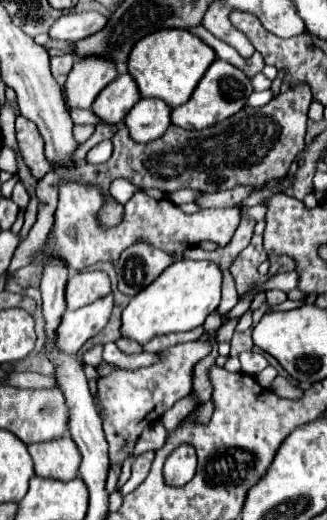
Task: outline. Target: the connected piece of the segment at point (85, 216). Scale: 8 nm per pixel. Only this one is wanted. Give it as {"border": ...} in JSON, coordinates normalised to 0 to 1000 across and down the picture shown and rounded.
{"border":[[[196,354],[183,362],[183,388],[165,412],[159,458],[128,469],[128,477],[116,481],[116,496],[104,496],[104,508],[135,512],[153,492],[171,492],[220,523],[245,523],[294,504],[355,504],[373,481],[385,481],[428,458],[453,458],[453,465],[465,465],[477,477],[526,488],[532,500],[557,500],[575,477],[624,462],[691,473],[734,427],[728,400],[612,404],[599,412],[563,412],[520,385],[477,385],[440,369],[416,369],[379,396],[379,423],[361,435],[318,442],[306,438],[297,417],[315,392],[318,375],[300,362],[251,354]]]}

